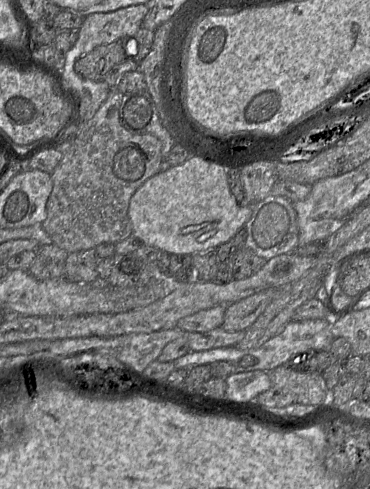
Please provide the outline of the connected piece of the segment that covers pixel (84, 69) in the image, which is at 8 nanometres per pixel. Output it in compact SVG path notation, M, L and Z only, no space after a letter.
M122 39L95 47L81 56L74 64L75 71L86 79L103 80L104 75L116 64L126 59Z

